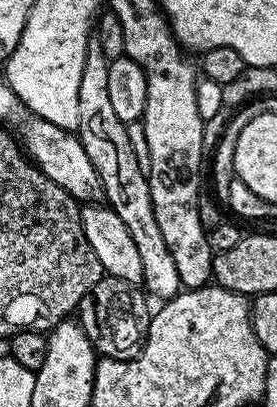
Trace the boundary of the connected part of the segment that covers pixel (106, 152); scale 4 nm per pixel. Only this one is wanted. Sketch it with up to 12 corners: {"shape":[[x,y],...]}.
{"shape":[[90,38],[77,131],[154,300],[182,290],[149,180],[115,117],[110,62]]}

